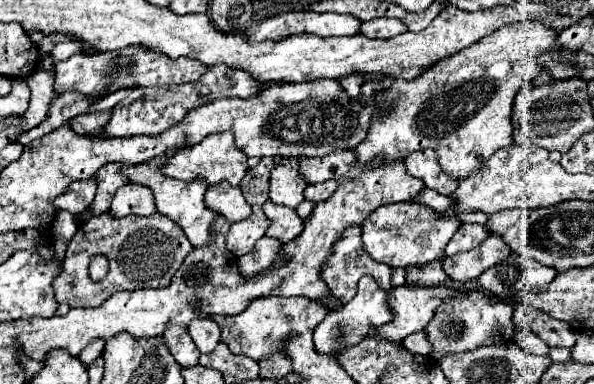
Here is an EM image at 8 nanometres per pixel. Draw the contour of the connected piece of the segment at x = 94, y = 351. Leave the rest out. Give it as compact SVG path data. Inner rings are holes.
M95 341L95 343L89 343L83 351L81 351L81 355L79 355L79 359L85 363L85 365L89 365L93 359L97 359L101 353L103 353L103 341Z

